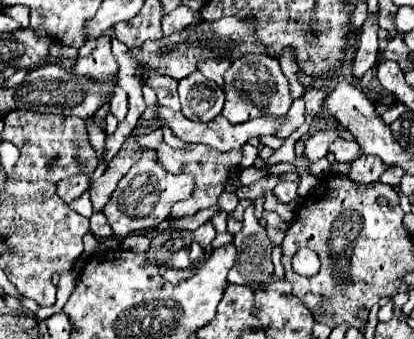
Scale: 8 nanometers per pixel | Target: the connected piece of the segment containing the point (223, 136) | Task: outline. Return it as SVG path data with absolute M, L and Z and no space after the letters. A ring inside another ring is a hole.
M156 107L154 111L154 117L160 119L160 125L168 125L172 135L186 141L186 143L204 143L204 145L210 145L218 151L232 151L232 149L242 149L242 145L250 139L250 137L260 137L260 135L274 135L278 125L282 123L282 119L274 121L274 117L256 117L254 121L248 121L248 123L242 123L242 125L230 125L230 121L226 121L226 117L218 115L214 121L210 123L194 123L190 119L186 119L180 111L172 111L170 107Z

